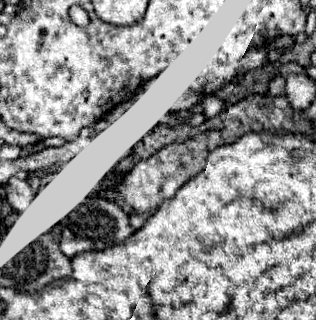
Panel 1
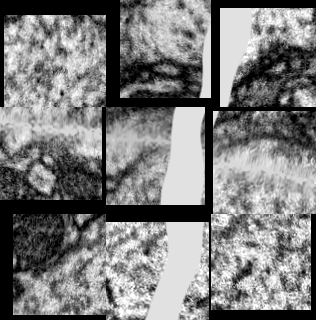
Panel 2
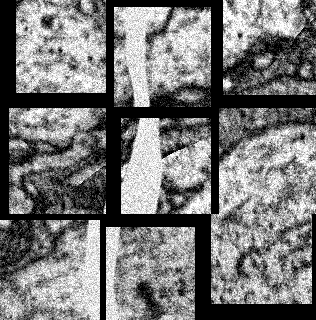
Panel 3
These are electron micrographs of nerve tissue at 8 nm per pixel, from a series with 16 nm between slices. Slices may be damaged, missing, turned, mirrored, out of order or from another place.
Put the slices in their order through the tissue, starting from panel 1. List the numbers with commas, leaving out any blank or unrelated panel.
1, 3, 2

